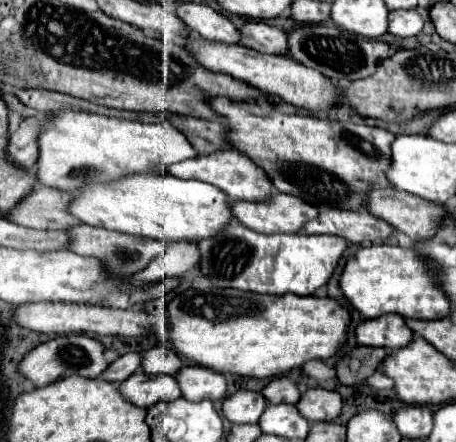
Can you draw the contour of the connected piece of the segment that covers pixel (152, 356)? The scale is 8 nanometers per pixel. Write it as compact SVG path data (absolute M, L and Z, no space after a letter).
M159 345L145 351L141 367L149 375L177 375L183 369L183 359L173 349Z

